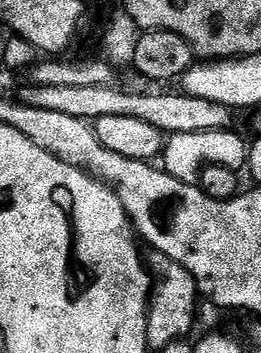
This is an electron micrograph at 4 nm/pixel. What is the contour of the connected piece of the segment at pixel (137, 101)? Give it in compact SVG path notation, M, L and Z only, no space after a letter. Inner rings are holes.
M25 85L25 90L18 94L19 101L30 108L47 108L49 112L66 112L66 116L74 116L85 120L95 120L106 116L130 116L134 120L142 120L142 124L150 124L158 128L164 135L178 132L214 132L215 130L233 129L234 112L228 106L214 104L214 100L202 100L199 96L190 96L183 92L177 94L126 94L112 86L91 86L90 88L50 88L49 86Z

